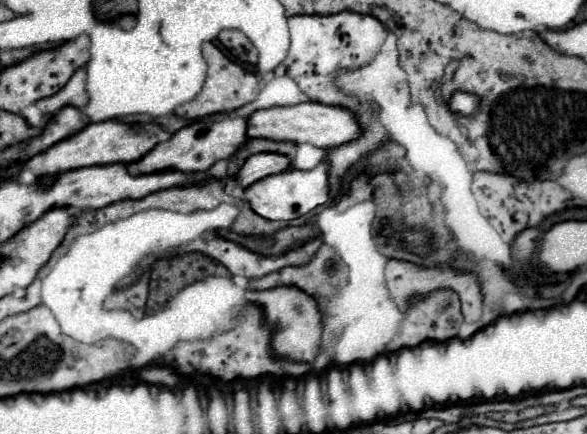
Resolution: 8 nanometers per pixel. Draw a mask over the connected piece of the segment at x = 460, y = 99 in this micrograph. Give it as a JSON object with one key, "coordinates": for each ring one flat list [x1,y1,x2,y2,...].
{"coordinates":[[455,93,449,101,449,107,451,111,455,113,461,113,461,115,471,115,477,111,477,105,479,105,479,97,471,95,471,93]]}

